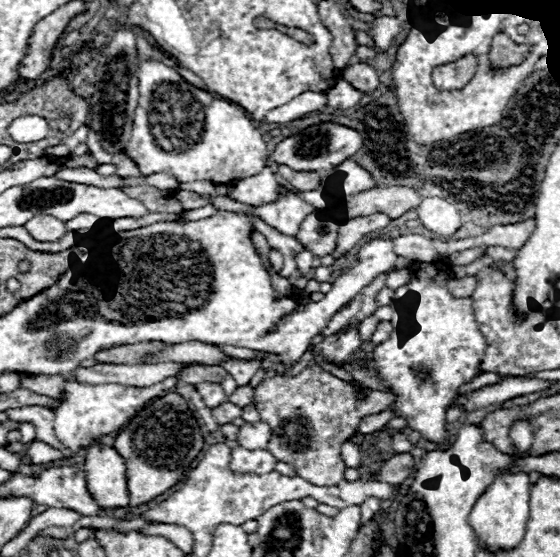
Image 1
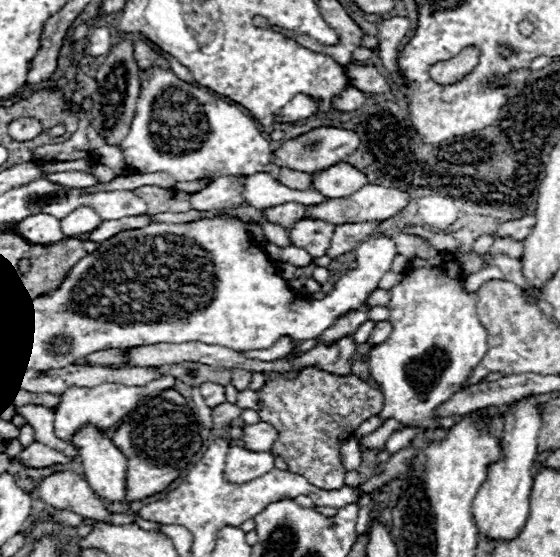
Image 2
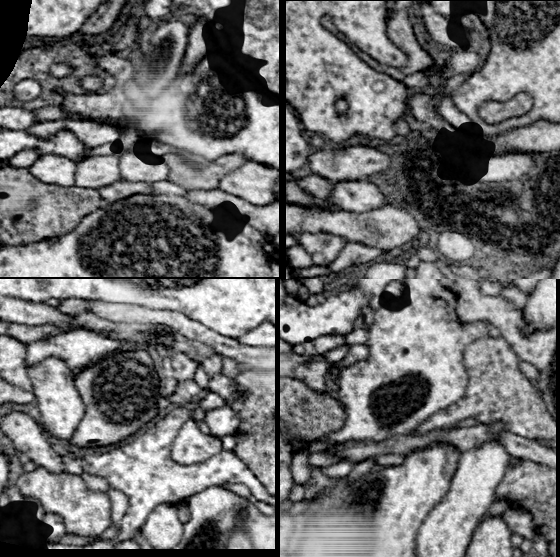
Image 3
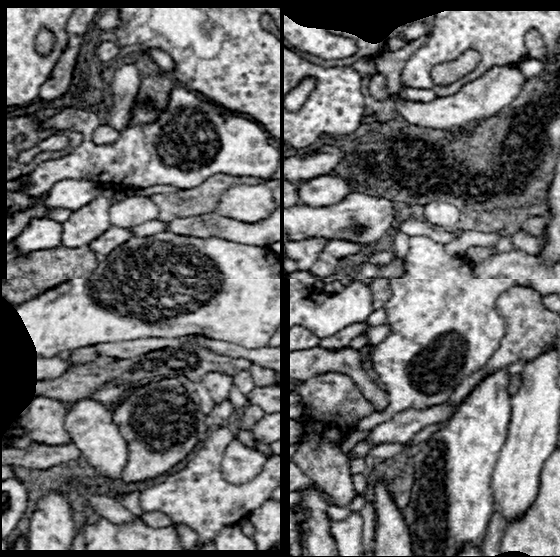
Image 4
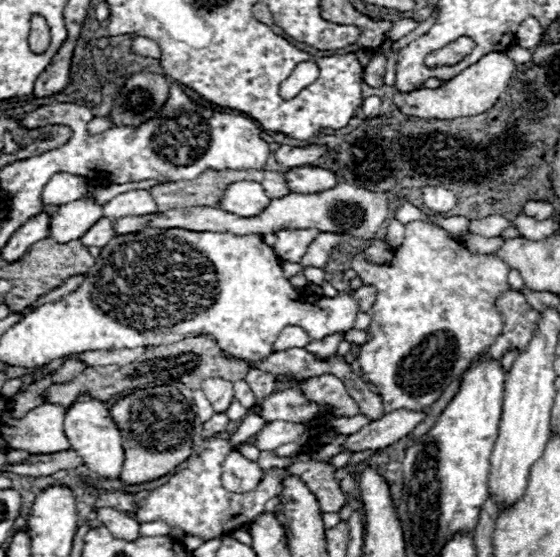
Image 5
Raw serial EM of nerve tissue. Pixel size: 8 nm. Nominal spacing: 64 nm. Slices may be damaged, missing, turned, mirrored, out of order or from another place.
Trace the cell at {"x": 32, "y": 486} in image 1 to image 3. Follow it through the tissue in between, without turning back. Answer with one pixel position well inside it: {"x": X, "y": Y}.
{"x": 23, "y": 430}

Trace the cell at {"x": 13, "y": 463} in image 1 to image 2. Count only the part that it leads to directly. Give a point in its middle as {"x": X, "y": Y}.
{"x": 0, "y": 464}

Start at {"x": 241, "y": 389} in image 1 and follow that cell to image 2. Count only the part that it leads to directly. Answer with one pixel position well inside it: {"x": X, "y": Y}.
{"x": 248, "y": 399}

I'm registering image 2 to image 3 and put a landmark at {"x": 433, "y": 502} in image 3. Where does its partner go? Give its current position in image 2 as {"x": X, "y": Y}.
{"x": 485, "y": 459}

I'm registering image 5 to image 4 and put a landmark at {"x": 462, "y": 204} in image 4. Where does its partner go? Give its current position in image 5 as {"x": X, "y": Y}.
{"x": 458, "y": 193}

